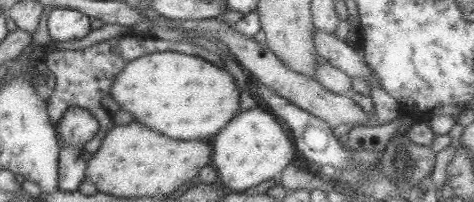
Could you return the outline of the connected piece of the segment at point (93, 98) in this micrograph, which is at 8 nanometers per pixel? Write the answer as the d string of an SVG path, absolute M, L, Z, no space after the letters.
M131 32L122 37L99 41L82 50L55 49L49 52L44 63L48 68L48 72L54 76L54 86L51 94L46 99L46 109L51 124L54 128L58 126L63 113L69 108L78 108L90 112L91 116L97 119L98 131L91 140L82 144L82 150L86 155L93 154L99 148L102 138L114 126L113 122L111 122L112 115L105 111L99 103L99 100L108 93L114 76L126 62L131 62L147 54L167 51L197 56L215 66L223 67L219 52L211 53L203 49L203 47L190 43L189 39L188 41L167 41L151 36L139 37Z

